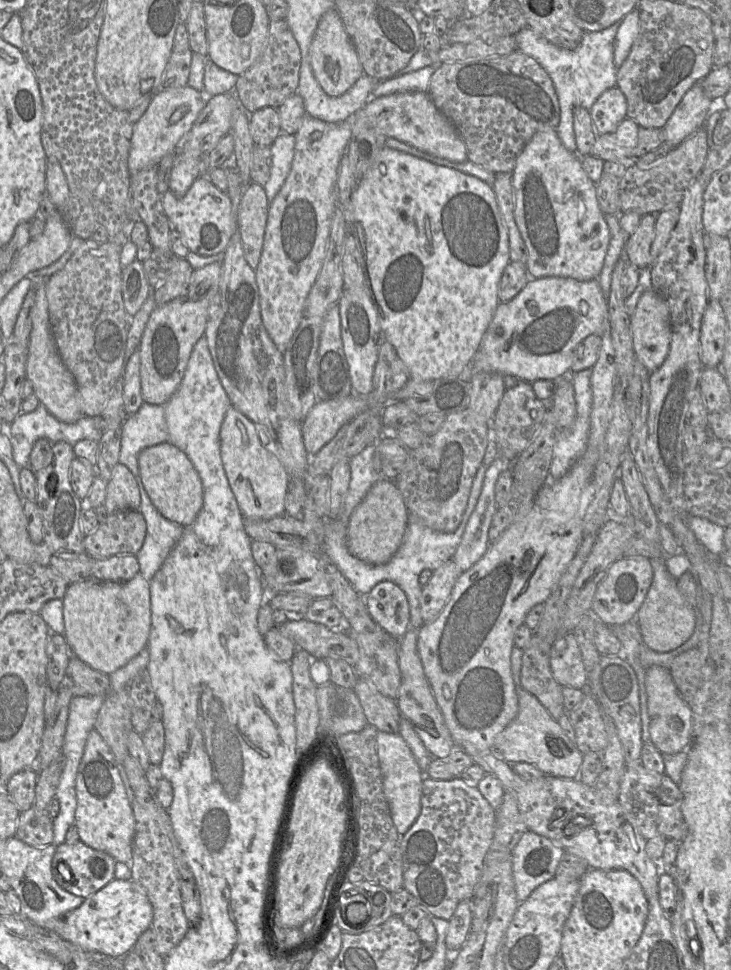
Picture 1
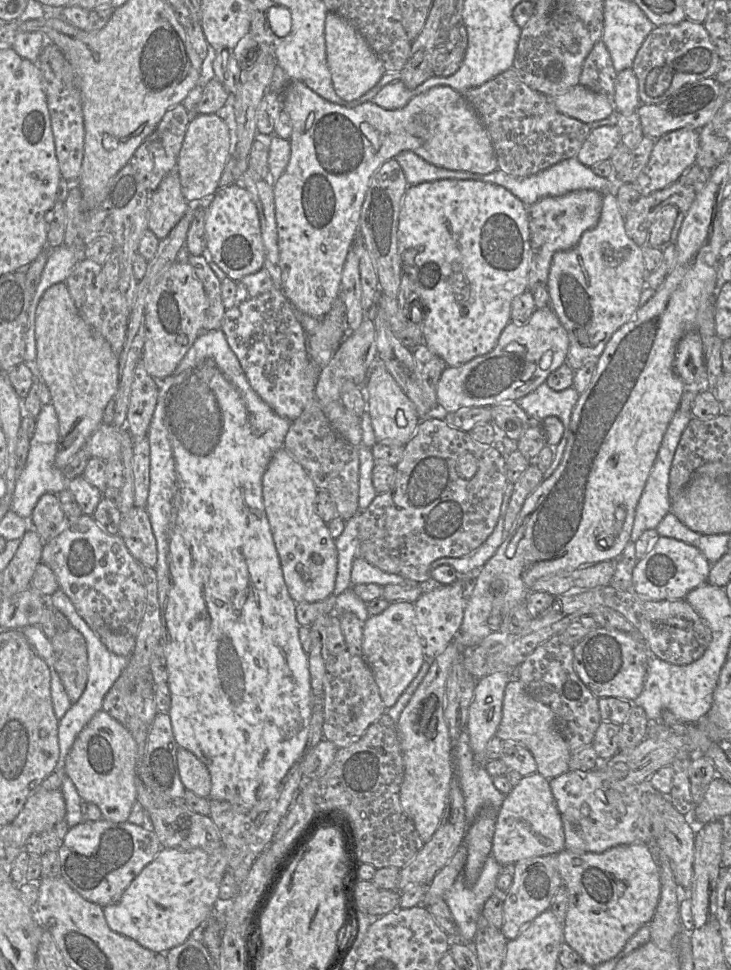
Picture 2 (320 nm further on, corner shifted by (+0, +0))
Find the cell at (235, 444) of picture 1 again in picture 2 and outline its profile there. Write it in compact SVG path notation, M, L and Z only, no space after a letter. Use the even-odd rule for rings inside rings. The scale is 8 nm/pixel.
M283 447L272 456L262 478L263 502L287 590L294 602L313 603L333 595L338 555L335 539L317 513L318 488Z

